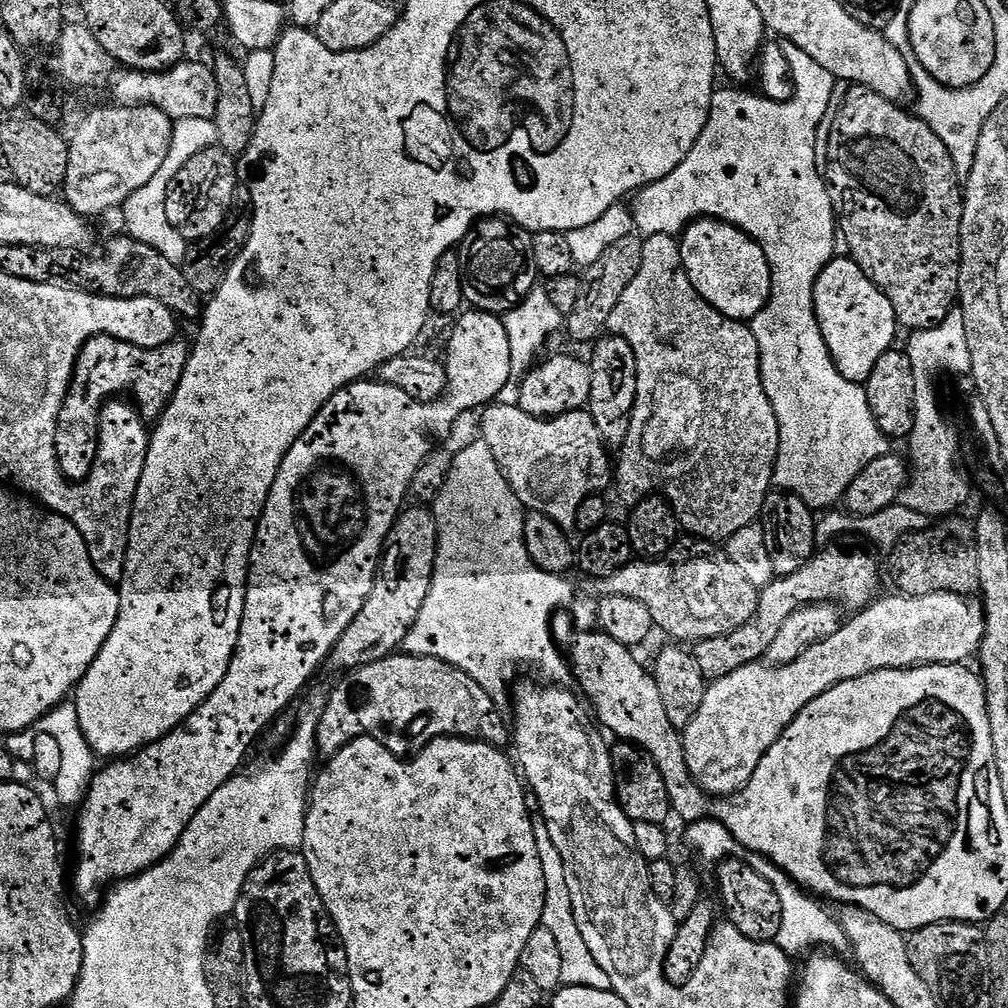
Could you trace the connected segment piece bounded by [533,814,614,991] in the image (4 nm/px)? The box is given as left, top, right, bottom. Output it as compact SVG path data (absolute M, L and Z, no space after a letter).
M541 814L533 817L533 824L535 826L536 844L539 847L539 854L543 862L544 881L547 884L541 925L548 928L554 934L554 938L556 938L560 959L562 959L561 983L566 986L586 985L592 989L611 991L614 986L612 984L613 975L595 956L589 943L586 941L586 935L584 935L577 923L573 908L573 891L568 873L568 864L559 843L553 835L553 829Z

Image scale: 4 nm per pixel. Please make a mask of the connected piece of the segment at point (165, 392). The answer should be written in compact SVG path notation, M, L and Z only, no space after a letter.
M92 336L85 343L80 366L76 367L75 384L68 388L68 416L64 416L64 424L72 424L72 420L76 420L72 412L76 412L76 408L84 408L84 404L80 404L80 400L84 400L84 392L100 395L121 389L134 391L147 416L151 416L154 421L159 420L178 390L178 382L182 382L189 351L187 343L173 342L153 348L151 352L144 352L127 344L117 344L115 340L105 340L103 336Z

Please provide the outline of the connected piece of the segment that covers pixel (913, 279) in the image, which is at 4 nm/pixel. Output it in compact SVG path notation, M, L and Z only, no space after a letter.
M898 106L893 113L886 112L886 132L892 132L892 125L906 126L908 128L908 144L904 142L904 146L900 142L896 142L892 136L884 136L884 134L876 134L878 130L872 132L846 132L846 130L838 130L838 143L840 145L840 154L838 163L844 167L844 172L850 179L845 182L844 188L844 208L842 204L842 215L838 220L838 228L842 233L842 240L852 247L851 255L871 274L872 278L878 284L886 289L888 296L892 300L892 304L896 307L897 317L901 321L904 320L908 324L916 324L914 326L932 326L939 321L944 321L948 316L953 315L954 305L958 300L960 291L960 228L964 225L964 192L962 191L962 176L957 171L955 163L952 161L950 150L943 144L942 139L935 133L927 119L919 120L916 116L906 115L902 106Z

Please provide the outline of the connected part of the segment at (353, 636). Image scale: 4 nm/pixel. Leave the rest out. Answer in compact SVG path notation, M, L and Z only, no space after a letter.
M416 506L420 508L405 507L396 518L391 532L388 534L388 541L384 544L384 554L380 557L380 567L376 573L376 581L372 583L370 594L358 610L354 622L346 626L342 638L332 648L330 664L343 670L361 668L363 664L378 662L382 658L393 655L403 645L406 634L418 622L418 614L422 614L422 602L426 602L426 594L430 594L432 585L432 575L436 569L436 537L438 529L436 527L436 517L427 507Z

